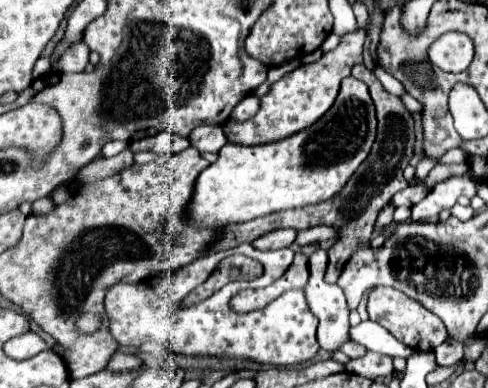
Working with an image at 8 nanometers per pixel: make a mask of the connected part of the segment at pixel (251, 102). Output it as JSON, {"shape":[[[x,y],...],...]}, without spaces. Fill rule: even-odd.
{"shape":[[[250,94],[234,108],[231,117],[238,121],[247,120],[252,114],[256,114],[256,106],[258,106],[258,96]]]}

